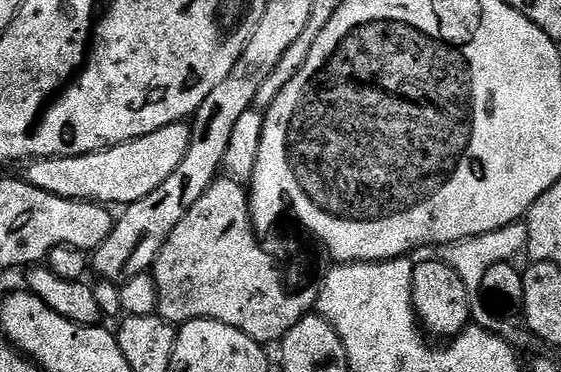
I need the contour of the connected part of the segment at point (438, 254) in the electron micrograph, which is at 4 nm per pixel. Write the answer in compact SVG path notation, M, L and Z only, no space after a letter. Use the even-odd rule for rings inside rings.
M523 221L501 227L500 230L489 231L488 234L471 236L466 240L458 240L452 244L434 245L432 247L420 247L412 252L410 259L414 264L424 262L442 261L455 270L464 282L465 289L469 292L470 316L471 321L479 328L488 330L489 333L496 334L498 338L503 338L504 342L513 346L515 351L524 353L541 349L542 343L536 338L530 329L523 328L515 319L501 318L490 313L483 305L482 296L478 294L480 285L485 275L492 266L509 263L513 261L519 253L522 254L526 249L528 238L527 226Z

